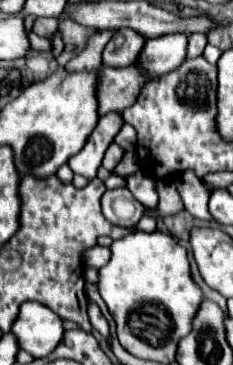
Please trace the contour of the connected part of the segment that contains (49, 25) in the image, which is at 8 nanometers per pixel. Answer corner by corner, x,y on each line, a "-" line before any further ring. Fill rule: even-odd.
36,19
32,31
34,31
36,35
44,37
44,39
50,39
50,37
54,37
54,33
58,31
58,21
56,21
56,19

